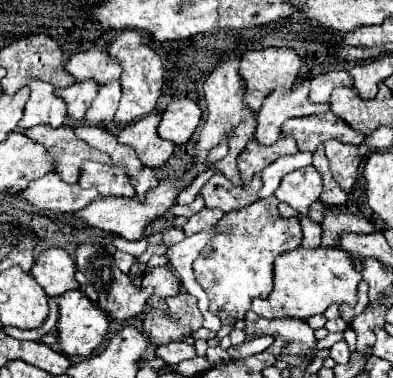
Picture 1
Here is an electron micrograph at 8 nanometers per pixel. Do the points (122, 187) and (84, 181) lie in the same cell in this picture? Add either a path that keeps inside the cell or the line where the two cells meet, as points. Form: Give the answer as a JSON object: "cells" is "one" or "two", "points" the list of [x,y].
{"cells":"one","points":[[103,177]]}

